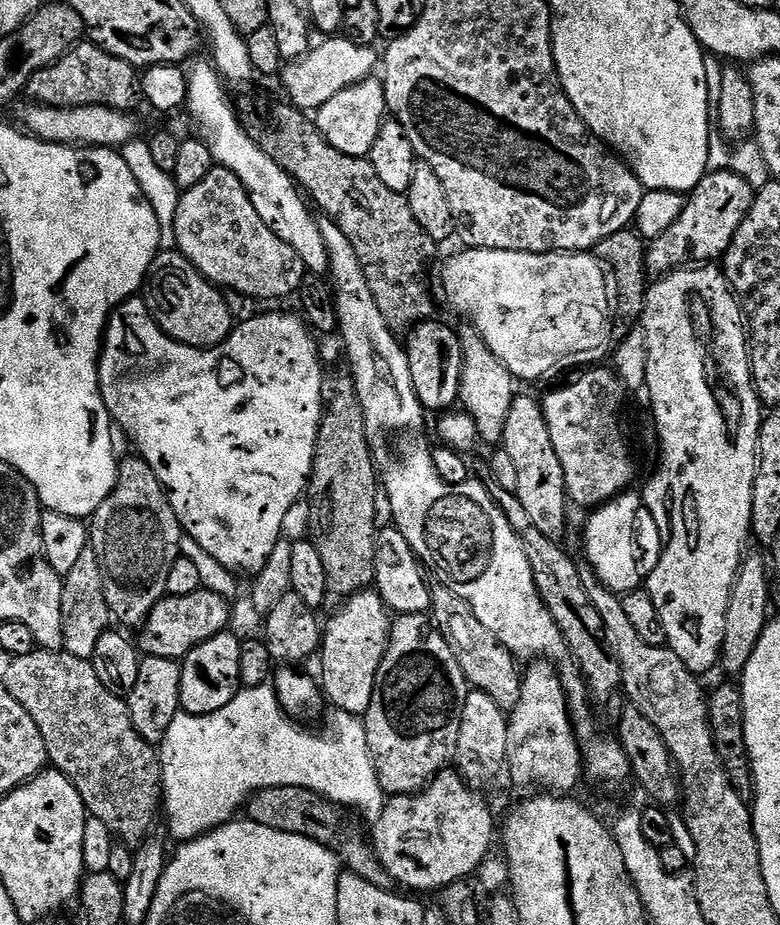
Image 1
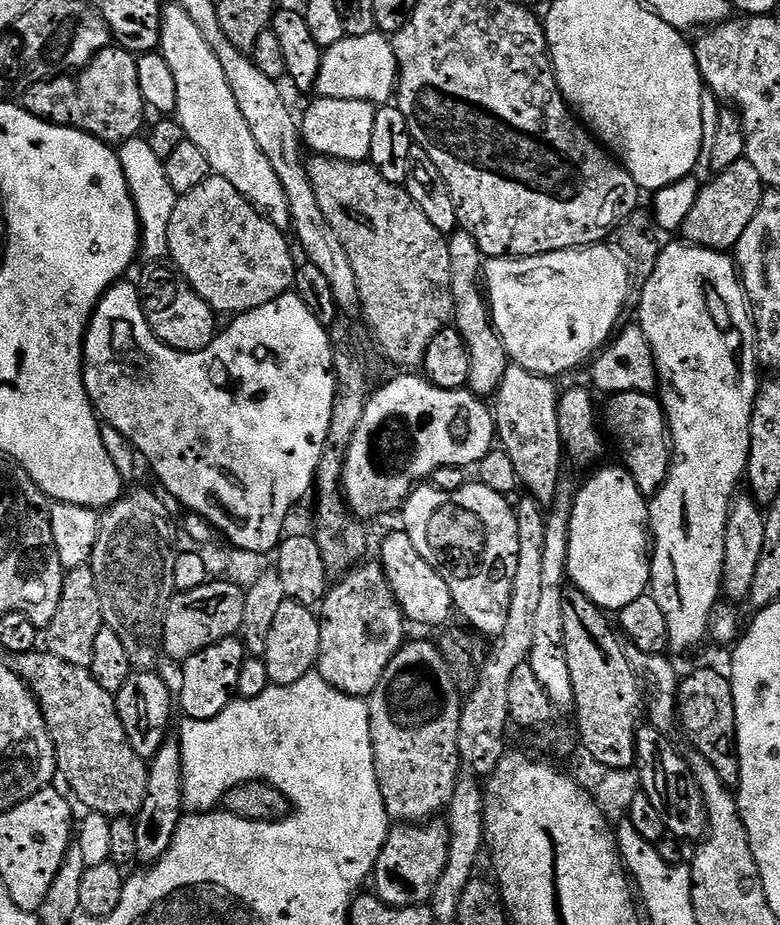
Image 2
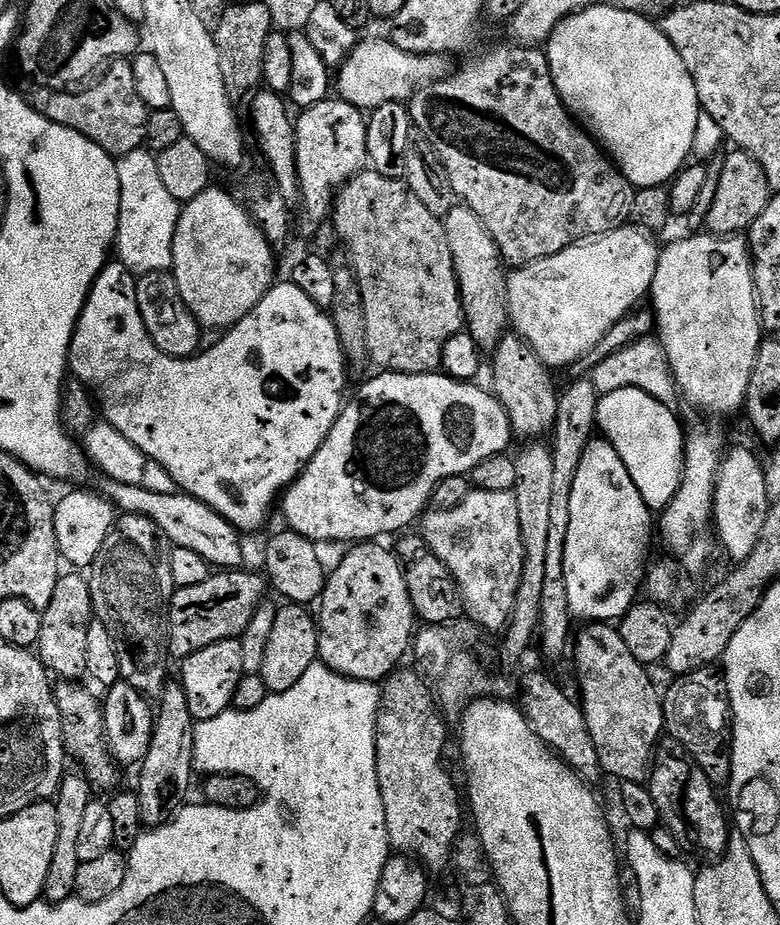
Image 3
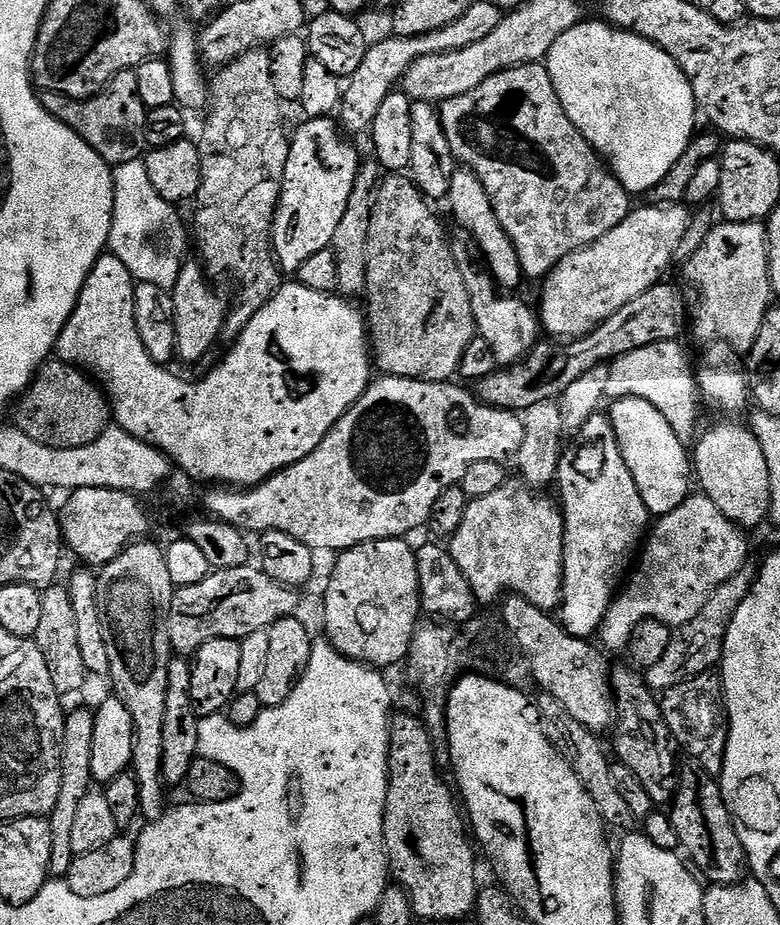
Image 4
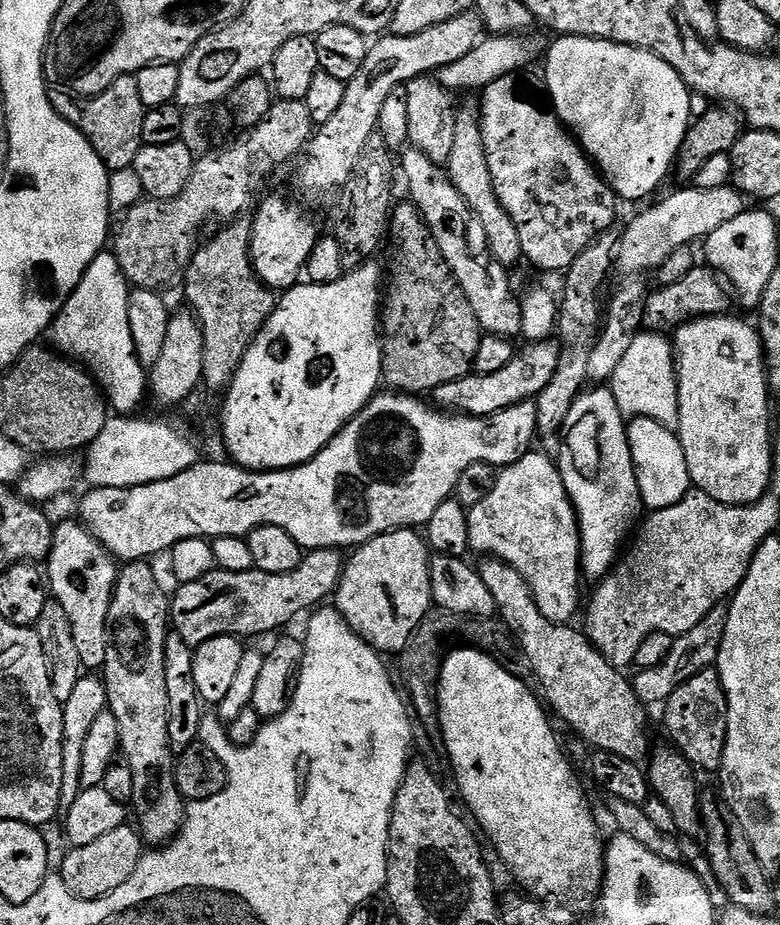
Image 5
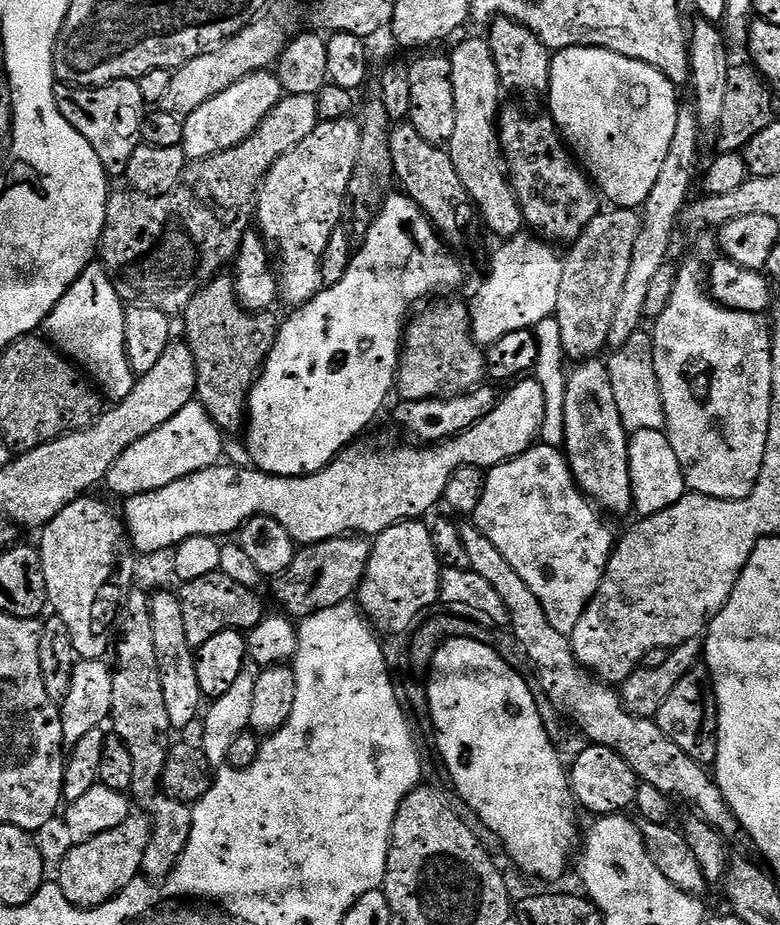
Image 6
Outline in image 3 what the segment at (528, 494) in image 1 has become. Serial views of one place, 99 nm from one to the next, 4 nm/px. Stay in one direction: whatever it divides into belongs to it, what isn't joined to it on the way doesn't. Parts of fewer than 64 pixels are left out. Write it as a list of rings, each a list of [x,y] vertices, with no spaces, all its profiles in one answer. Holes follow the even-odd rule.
[[[515,334],[506,335],[502,338],[502,342],[498,342],[490,360],[492,360],[490,388],[506,410],[513,433],[519,439],[521,436],[524,442],[536,442],[547,437],[556,424],[560,401],[560,392],[552,381],[553,373],[548,365],[543,364],[526,341]]]

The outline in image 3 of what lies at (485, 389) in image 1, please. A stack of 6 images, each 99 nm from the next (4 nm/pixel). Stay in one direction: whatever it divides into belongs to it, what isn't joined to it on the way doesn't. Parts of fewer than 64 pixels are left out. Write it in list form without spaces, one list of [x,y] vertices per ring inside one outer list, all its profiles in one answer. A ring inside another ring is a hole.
[[[460,202],[443,218],[446,230],[446,243],[450,245],[450,258],[454,258],[454,270],[458,278],[460,301],[464,311],[464,328],[478,342],[481,353],[491,354],[496,351],[498,342],[509,335],[508,319],[508,272],[505,261],[500,259],[500,251],[490,238],[490,230],[470,210],[468,205]]]

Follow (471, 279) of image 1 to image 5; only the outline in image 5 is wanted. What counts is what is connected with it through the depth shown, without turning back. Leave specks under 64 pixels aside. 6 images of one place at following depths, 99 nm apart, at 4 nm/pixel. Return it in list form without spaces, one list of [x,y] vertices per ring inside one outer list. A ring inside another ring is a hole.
[[[684,186],[681,188],[684,188],[681,190],[681,192],[670,193],[665,200],[658,201],[653,208],[646,209],[641,216],[634,217],[633,220],[629,222],[628,229],[626,229],[625,232],[623,230],[622,239],[619,241],[619,252],[616,253],[615,267],[619,270],[621,268],[621,270],[625,272],[623,274],[625,277],[632,278],[637,274],[644,274],[640,272],[650,271],[651,273],[653,270],[659,268],[661,264],[664,264],[670,257],[670,254],[673,254],[673,252],[678,250],[680,247],[689,247],[695,245],[695,240],[697,240],[697,242],[703,241],[710,234],[714,234],[714,230],[718,230],[718,226],[723,226],[726,222],[731,222],[732,219],[738,218],[738,214],[742,214],[744,211],[746,211],[746,204],[744,204],[746,203],[746,197],[743,192],[737,192],[735,187],[729,186],[727,188],[719,188],[718,190],[702,190],[701,188],[697,188],[695,186]]]

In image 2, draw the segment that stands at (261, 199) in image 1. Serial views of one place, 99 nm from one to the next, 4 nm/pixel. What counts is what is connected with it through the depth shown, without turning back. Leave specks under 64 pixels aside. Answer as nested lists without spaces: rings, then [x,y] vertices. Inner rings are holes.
[[[174,2],[165,3],[162,8],[158,51],[166,58],[178,85],[174,116],[179,120],[187,140],[201,148],[213,173],[226,178],[226,182],[230,182],[230,186],[234,186],[234,190],[238,190],[238,194],[254,206],[259,216],[266,218],[275,228],[291,229],[286,190],[282,190],[282,181],[278,179],[278,174],[274,174],[274,166],[270,166],[266,154],[258,150],[258,142],[254,142],[254,134],[250,134],[250,126],[246,126],[246,118],[242,118],[242,110],[238,110],[238,102],[234,102],[234,94],[230,91],[230,82],[226,82],[222,62],[218,62],[218,54],[210,50],[206,38],[202,38],[202,30],[194,26],[190,14]]]

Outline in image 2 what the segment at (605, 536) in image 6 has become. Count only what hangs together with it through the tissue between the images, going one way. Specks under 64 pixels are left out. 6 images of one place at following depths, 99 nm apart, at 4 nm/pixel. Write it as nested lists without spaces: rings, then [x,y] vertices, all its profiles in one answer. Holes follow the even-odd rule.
[[[425,482],[408,495],[404,503],[402,531],[410,534],[410,542],[442,574],[446,586],[450,586],[452,602],[457,613],[460,612],[480,632],[485,632],[488,638],[500,635],[506,626],[507,611],[510,610],[511,587],[514,586],[514,574],[518,567],[518,526],[516,514],[509,497],[490,490],[490,486],[479,486],[465,482],[456,492],[443,492],[430,482]]]

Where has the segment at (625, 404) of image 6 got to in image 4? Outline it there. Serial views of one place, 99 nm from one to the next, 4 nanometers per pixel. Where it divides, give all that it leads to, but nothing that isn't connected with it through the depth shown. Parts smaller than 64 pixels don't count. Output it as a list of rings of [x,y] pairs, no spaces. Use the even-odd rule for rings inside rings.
[[[680,340],[654,342],[654,346],[642,346],[639,350],[630,350],[630,354],[622,354],[622,358],[612,361],[608,368],[606,390],[609,401],[642,398],[642,402],[650,402],[654,410],[662,410],[666,422],[670,422],[670,430],[678,434],[678,442],[688,446],[697,439],[701,427],[702,401],[697,373],[688,365],[688,352],[682,345]]]

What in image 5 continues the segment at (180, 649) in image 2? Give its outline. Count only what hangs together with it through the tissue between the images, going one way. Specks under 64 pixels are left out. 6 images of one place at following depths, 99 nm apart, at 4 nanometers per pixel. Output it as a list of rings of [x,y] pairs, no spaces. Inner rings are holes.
[[[318,548],[309,551],[304,560],[290,574],[266,574],[251,570],[249,572],[225,572],[217,570],[206,574],[206,578],[198,578],[198,582],[180,584],[175,596],[170,600],[170,624],[175,635],[182,638],[194,650],[202,642],[210,642],[210,638],[219,636],[264,636],[275,628],[291,622],[295,616],[303,617],[309,610],[315,610],[325,603],[324,600],[333,595],[340,584],[344,561],[343,551],[334,548]]]

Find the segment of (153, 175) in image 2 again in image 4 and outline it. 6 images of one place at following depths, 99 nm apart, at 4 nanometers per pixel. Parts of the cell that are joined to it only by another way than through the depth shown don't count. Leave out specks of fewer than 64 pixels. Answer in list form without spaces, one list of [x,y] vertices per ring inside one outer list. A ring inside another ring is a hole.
[[[143,159],[117,165],[113,169],[112,181],[114,214],[108,235],[109,253],[116,256],[124,267],[130,270],[133,281],[158,286],[159,289],[171,292],[177,284],[181,257],[160,254],[155,250],[152,241],[175,224],[177,209],[166,202],[151,185],[150,174],[146,171]]]

